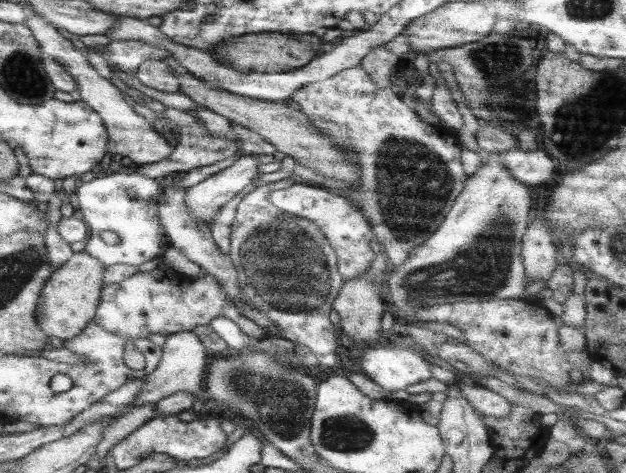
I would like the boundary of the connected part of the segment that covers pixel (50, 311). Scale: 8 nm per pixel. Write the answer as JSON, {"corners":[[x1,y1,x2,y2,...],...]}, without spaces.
{"corners":[[84,251,72,253,60,267,46,278,36,302,36,325,44,335,63,342,76,334,93,319,102,289,104,265,89,257]]}

